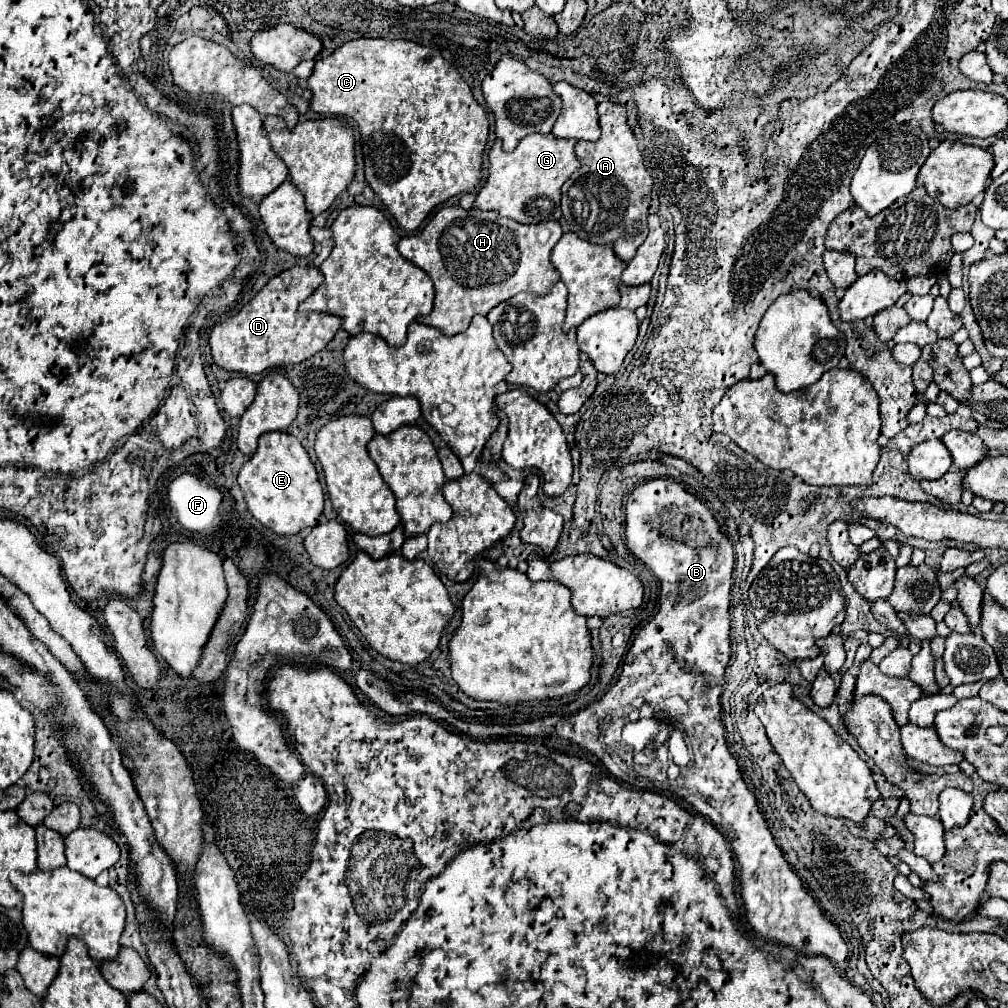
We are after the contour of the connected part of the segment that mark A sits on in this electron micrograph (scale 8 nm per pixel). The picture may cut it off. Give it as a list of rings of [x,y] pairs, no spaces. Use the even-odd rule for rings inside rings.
[[[611,101],[599,103],[599,125],[603,131],[599,141],[578,140],[575,145],[581,167],[563,185],[561,211],[569,229],[581,239],[591,243],[613,243],[615,255],[623,261],[631,261],[647,237],[647,209],[651,205],[653,179],[643,165],[637,139],[627,125],[625,105]],[[605,189],[617,195],[617,203],[601,203],[599,195]]]

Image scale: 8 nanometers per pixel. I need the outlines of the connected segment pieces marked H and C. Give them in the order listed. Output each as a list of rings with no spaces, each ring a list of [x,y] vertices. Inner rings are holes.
[[[453,205],[439,209],[417,235],[403,237],[397,249],[407,261],[423,269],[435,285],[433,313],[425,323],[443,335],[457,335],[469,327],[475,313],[487,315],[497,303],[521,291],[547,293],[547,289],[559,281],[559,273],[551,265],[549,255],[561,235],[563,231],[557,221],[521,225],[495,211],[467,211]]]
[[[357,39],[319,59],[307,83],[313,91],[311,109],[315,113],[327,117],[345,115],[355,121],[361,133],[365,179],[401,229],[415,231],[437,205],[479,185],[483,149],[489,135],[487,113],[475,101],[465,79],[439,51],[403,39]]]

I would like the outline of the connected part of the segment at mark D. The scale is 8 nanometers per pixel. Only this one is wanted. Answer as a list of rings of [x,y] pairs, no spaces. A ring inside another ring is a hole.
[[[291,267],[283,273],[279,273],[277,277],[273,277],[255,297],[253,301],[249,301],[235,317],[225,319],[223,323],[215,325],[211,331],[211,353],[215,363],[221,369],[227,371],[237,371],[237,373],[245,373],[245,375],[257,375],[263,373],[267,369],[277,369],[277,367],[285,367],[285,365],[297,365],[305,359],[311,359],[313,355],[317,355],[319,351],[323,351],[323,347],[327,347],[327,343],[335,337],[335,333],[341,329],[341,319],[333,317],[333,315],[323,315],[323,313],[299,313],[299,303],[303,303],[319,285],[323,283],[323,273],[317,267]]]

